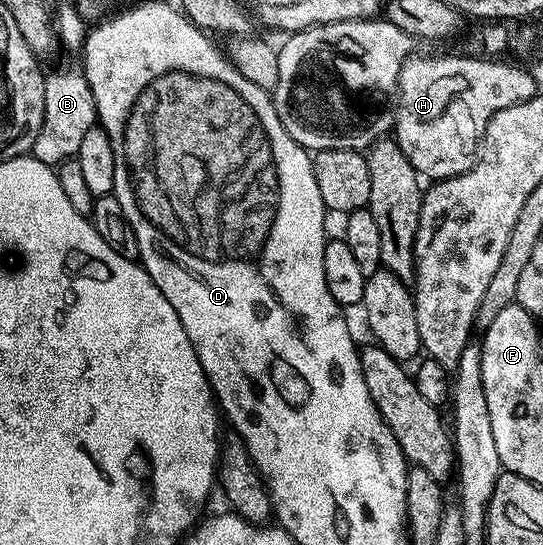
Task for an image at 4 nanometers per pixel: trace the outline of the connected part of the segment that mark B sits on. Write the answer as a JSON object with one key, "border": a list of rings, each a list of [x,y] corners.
{"border":[[[76,59],[65,61],[63,66],[45,76],[45,120],[42,121],[41,132],[38,133],[31,153],[32,157],[52,168],[78,155],[86,133],[97,122],[92,89],[89,88],[88,78],[82,67]]]}

